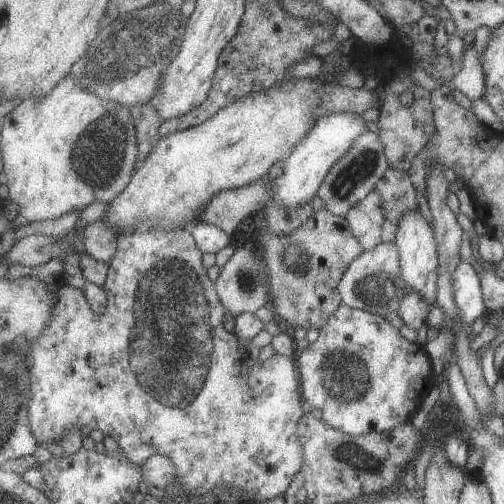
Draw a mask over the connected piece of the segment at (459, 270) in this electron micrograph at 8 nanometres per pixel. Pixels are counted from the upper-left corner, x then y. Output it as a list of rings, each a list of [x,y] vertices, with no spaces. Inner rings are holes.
[[[461,260],[452,277],[454,301],[460,310],[460,319],[469,326],[475,318],[487,315],[478,274],[475,273],[473,266]]]

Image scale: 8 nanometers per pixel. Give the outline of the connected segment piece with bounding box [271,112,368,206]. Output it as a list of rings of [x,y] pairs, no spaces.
[[[332,113],[317,118],[314,128],[286,156],[283,172],[272,180],[272,203],[281,206],[299,206],[311,200],[327,171],[340,159],[352,143],[368,132],[365,122],[356,113]]]

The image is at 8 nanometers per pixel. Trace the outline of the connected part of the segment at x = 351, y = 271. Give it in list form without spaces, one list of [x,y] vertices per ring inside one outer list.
[[[394,241],[379,243],[357,255],[337,283],[336,291],[341,303],[354,309],[367,310],[380,317],[396,312],[399,301],[409,292],[408,284],[401,278],[398,258],[398,248]]]

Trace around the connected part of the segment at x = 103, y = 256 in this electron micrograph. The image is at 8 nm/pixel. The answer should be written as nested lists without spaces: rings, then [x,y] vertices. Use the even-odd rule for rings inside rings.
[[[95,221],[87,226],[83,224],[81,229],[84,230],[84,252],[108,266],[116,251],[116,236],[101,221]]]

